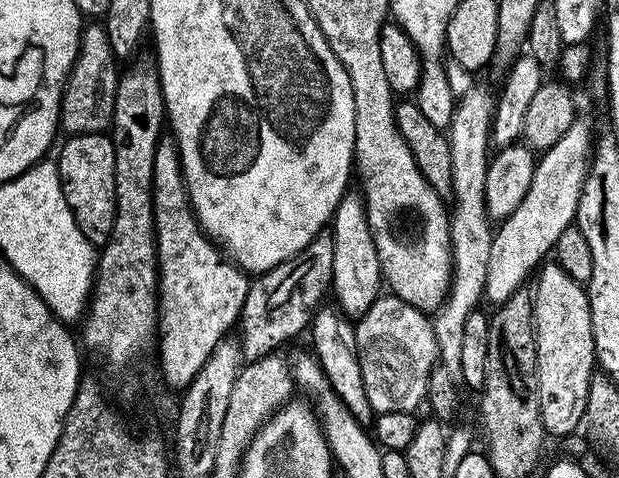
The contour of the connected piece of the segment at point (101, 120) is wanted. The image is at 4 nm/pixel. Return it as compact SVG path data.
M99 22L88 23L79 33L79 53L63 90L62 131L67 134L106 133L113 124L115 91L120 75L121 68L115 59L115 51L109 42L106 27Z

